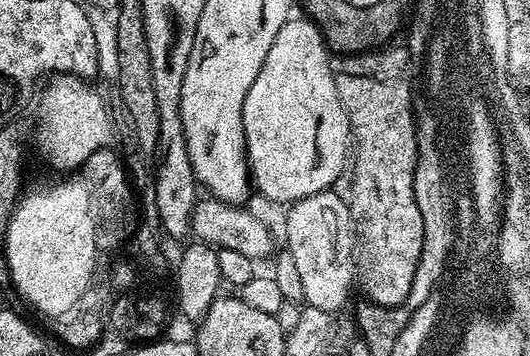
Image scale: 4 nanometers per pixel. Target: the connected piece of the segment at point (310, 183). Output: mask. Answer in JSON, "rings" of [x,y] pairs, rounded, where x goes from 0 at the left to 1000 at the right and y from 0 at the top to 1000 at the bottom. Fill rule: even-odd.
{"rings":[[[549,48],[542,53],[538,70],[521,93],[521,115],[513,115],[513,138],[506,138],[506,160],[498,160],[498,183],[475,228],[475,250],[468,250],[468,272],[460,272],[460,306],[457,309],[457,337],[460,340],[460,385],[464,388],[464,452],[472,463],[472,500],[475,525],[489,551],[508,559],[511,570],[523,576],[545,576],[558,570],[577,553],[589,553],[587,537],[598,537],[602,525],[613,525],[623,503],[640,500],[638,472],[643,469],[647,427],[653,413],[653,393],[664,385],[653,371],[653,340],[657,326],[645,320],[642,301],[642,267],[636,261],[638,228],[634,199],[623,191],[625,146],[619,140],[615,112],[608,107],[608,90],[600,84],[600,67],[583,48]]]}

